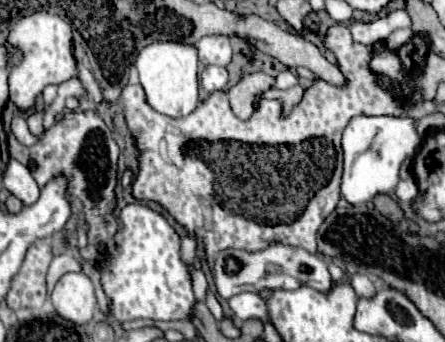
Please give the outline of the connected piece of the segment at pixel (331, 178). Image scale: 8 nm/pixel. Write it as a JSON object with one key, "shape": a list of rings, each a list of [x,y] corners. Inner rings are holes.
{"shape":[[[333,26],[329,28],[327,36],[325,36],[325,46],[335,54],[337,58],[337,66],[339,70],[343,72],[345,76],[345,84],[343,86],[333,86],[321,78],[317,78],[303,94],[301,102],[297,106],[293,106],[291,114],[287,118],[281,118],[281,102],[279,100],[259,100],[251,118],[249,120],[239,120],[231,106],[229,106],[229,100],[227,100],[227,94],[225,92],[211,92],[205,100],[199,102],[199,106],[185,118],[167,118],[159,112],[155,112],[147,100],[145,100],[145,92],[139,84],[129,84],[125,90],[123,90],[123,96],[121,96],[121,102],[123,102],[123,114],[125,114],[125,124],[129,126],[129,134],[133,136],[135,140],[135,146],[139,150],[137,158],[139,158],[139,172],[135,174],[135,180],[133,180],[133,196],[137,200],[153,200],[157,204],[161,204],[173,218],[175,222],[179,222],[187,232],[193,232],[195,236],[199,236],[205,244],[205,256],[207,256],[207,264],[213,272],[213,258],[215,254],[221,250],[221,248],[227,248],[227,246],[245,246],[245,250],[263,250],[267,246],[271,246],[271,242],[283,242],[283,244],[289,244],[289,246],[303,246],[305,250],[311,250],[311,254],[317,252],[317,242],[315,242],[315,234],[321,226],[321,222],[335,210],[337,202],[339,202],[339,182],[341,182],[341,170],[343,170],[343,150],[341,150],[341,134],[347,126],[347,122],[353,118],[353,116],[359,116],[359,114],[367,114],[367,116],[381,116],[381,114],[393,114],[393,116],[401,116],[401,114],[407,114],[407,110],[411,106],[417,106],[423,102],[423,94],[421,90],[415,90],[411,92],[411,96],[407,98],[397,98],[391,90],[383,88],[377,84],[377,74],[369,68],[369,62],[371,62],[371,48],[355,42],[349,34],[349,28],[343,28],[343,26]]]}

